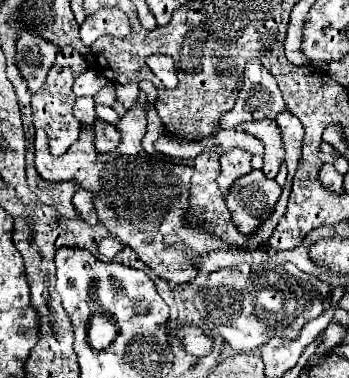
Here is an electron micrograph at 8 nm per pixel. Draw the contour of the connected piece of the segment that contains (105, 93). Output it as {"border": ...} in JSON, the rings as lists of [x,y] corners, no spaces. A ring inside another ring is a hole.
{"border":[[[107,84],[105,88],[101,88],[95,96],[93,96],[95,104],[107,104],[107,106],[113,106],[115,104],[115,88],[113,84]]]}

